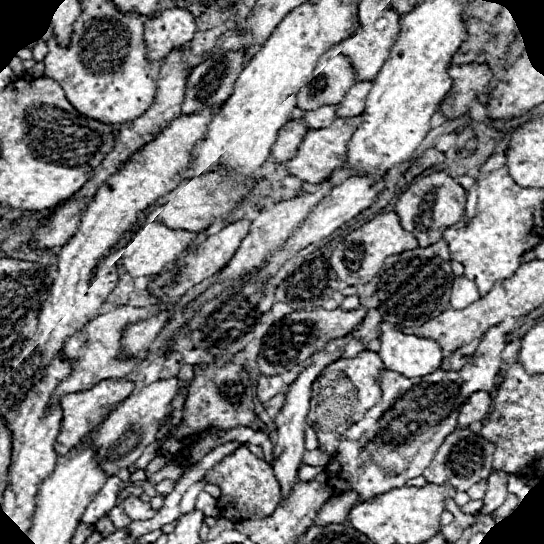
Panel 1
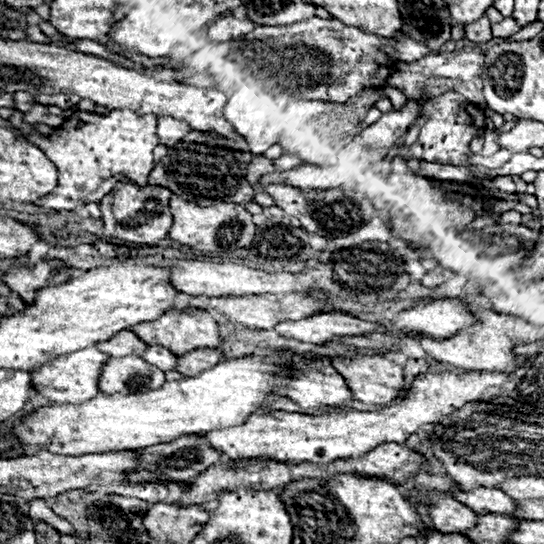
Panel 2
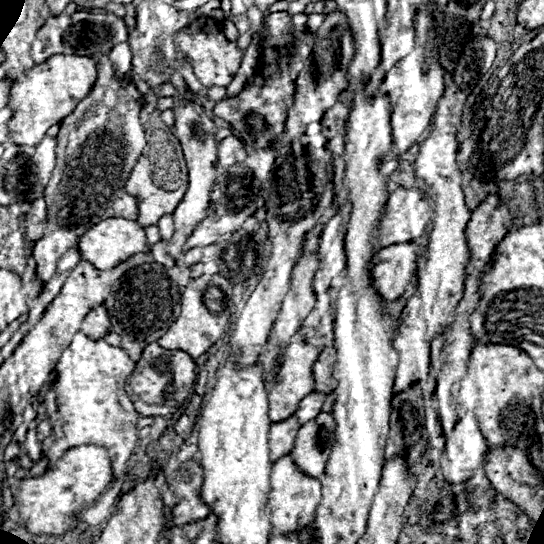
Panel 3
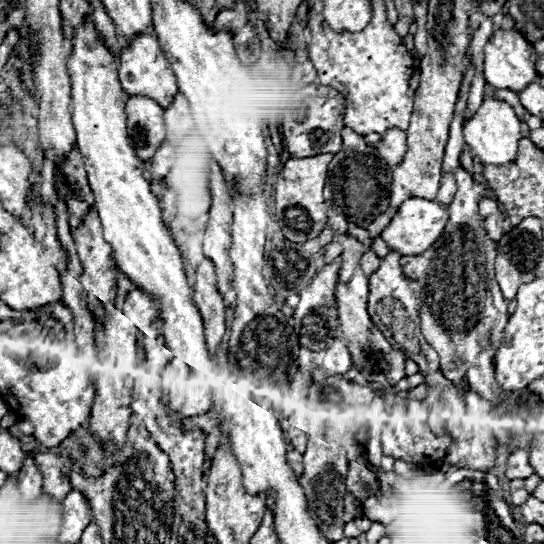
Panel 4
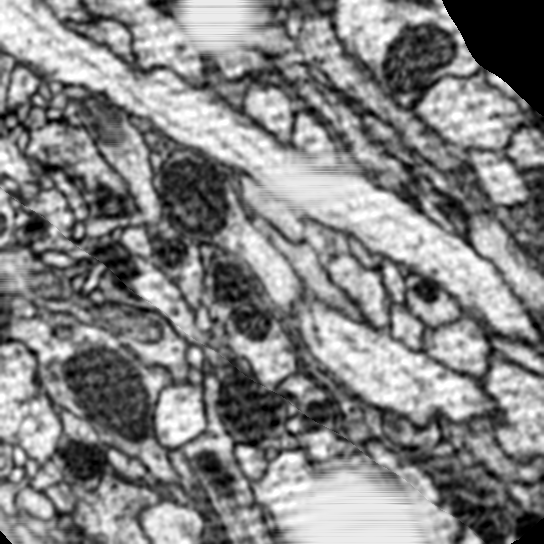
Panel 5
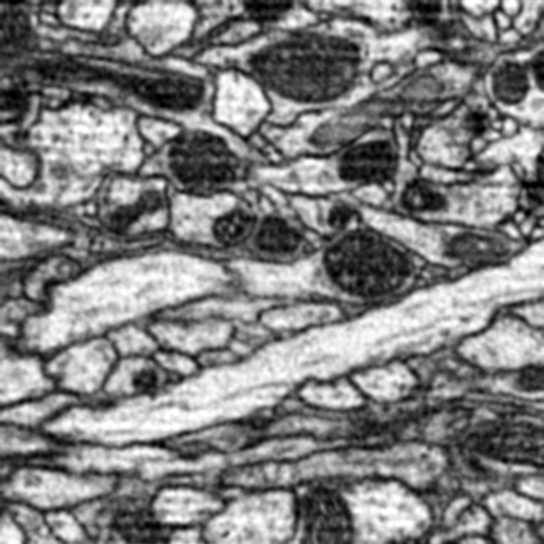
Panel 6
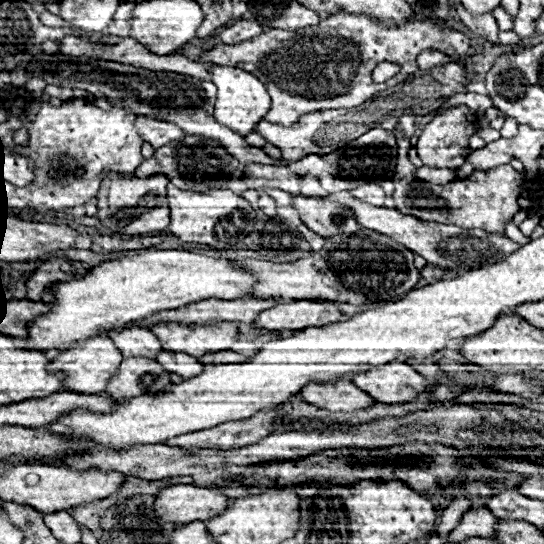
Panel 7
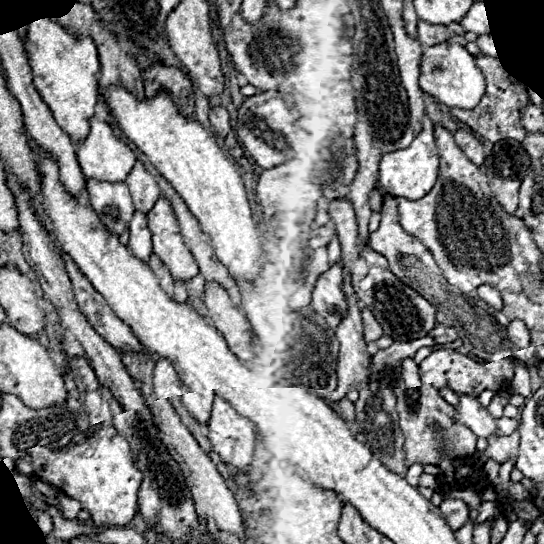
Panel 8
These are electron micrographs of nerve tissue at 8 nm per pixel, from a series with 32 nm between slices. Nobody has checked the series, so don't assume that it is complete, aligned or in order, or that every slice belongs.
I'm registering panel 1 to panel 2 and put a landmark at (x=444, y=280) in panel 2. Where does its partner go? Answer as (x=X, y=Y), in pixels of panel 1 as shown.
(x=162, y=370)

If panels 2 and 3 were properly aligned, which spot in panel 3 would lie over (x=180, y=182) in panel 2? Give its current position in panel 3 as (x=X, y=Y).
(x=149, y=330)

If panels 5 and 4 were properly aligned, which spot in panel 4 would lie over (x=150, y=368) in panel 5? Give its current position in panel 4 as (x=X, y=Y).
(x=412, y=279)

